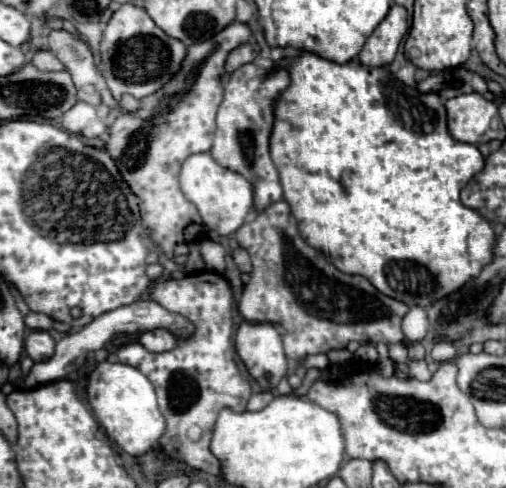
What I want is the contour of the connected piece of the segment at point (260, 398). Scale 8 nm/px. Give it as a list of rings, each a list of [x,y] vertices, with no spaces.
[[[260,391],[260,393],[254,393],[248,401],[248,409],[250,411],[260,411],[262,407],[266,407],[270,401],[274,399],[274,393],[272,391]]]

